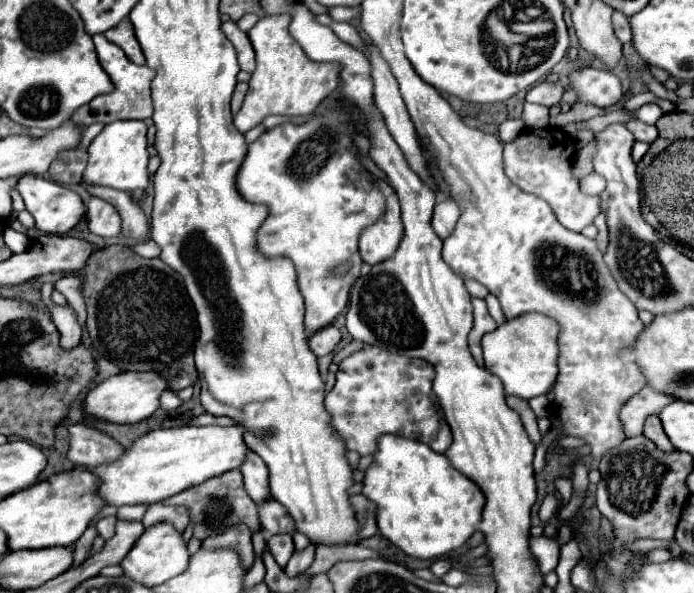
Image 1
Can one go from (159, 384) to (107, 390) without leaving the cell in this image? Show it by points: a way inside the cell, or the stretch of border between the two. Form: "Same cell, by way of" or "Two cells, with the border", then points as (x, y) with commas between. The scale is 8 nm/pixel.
Same cell, by way of (133, 395)

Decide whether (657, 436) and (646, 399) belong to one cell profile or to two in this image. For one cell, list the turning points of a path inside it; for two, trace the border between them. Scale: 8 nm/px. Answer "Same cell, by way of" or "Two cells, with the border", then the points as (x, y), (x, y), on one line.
Two cells, with the border (643, 435), (645, 422), (647, 421), (647, 418), (650, 418), (651, 416), (659, 417)

